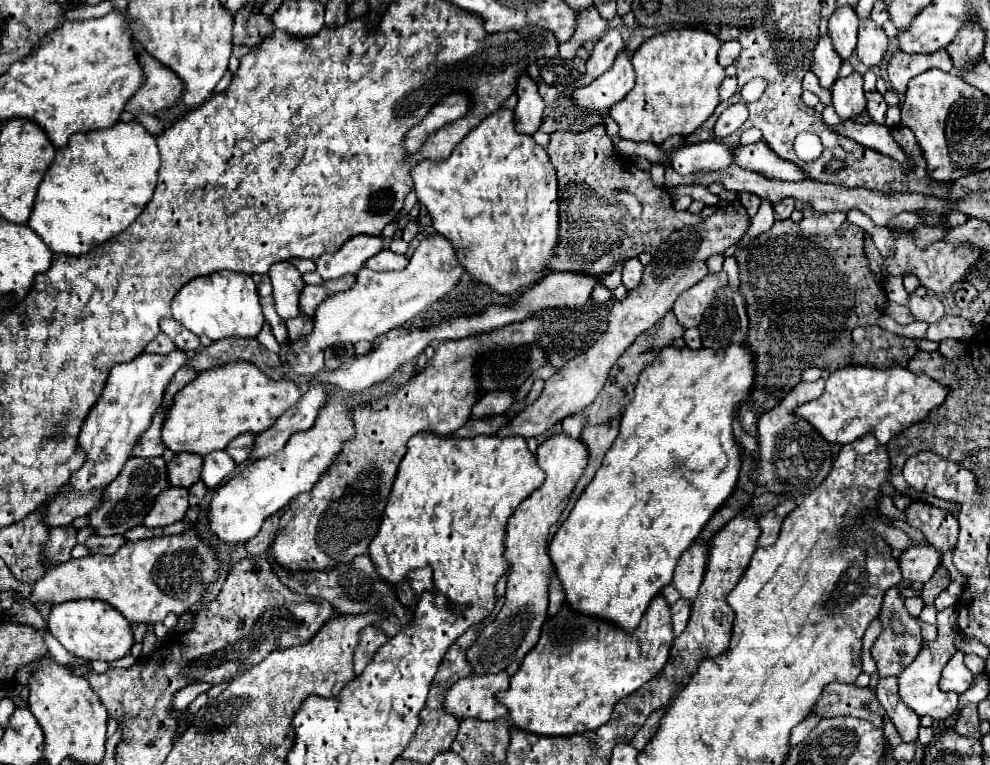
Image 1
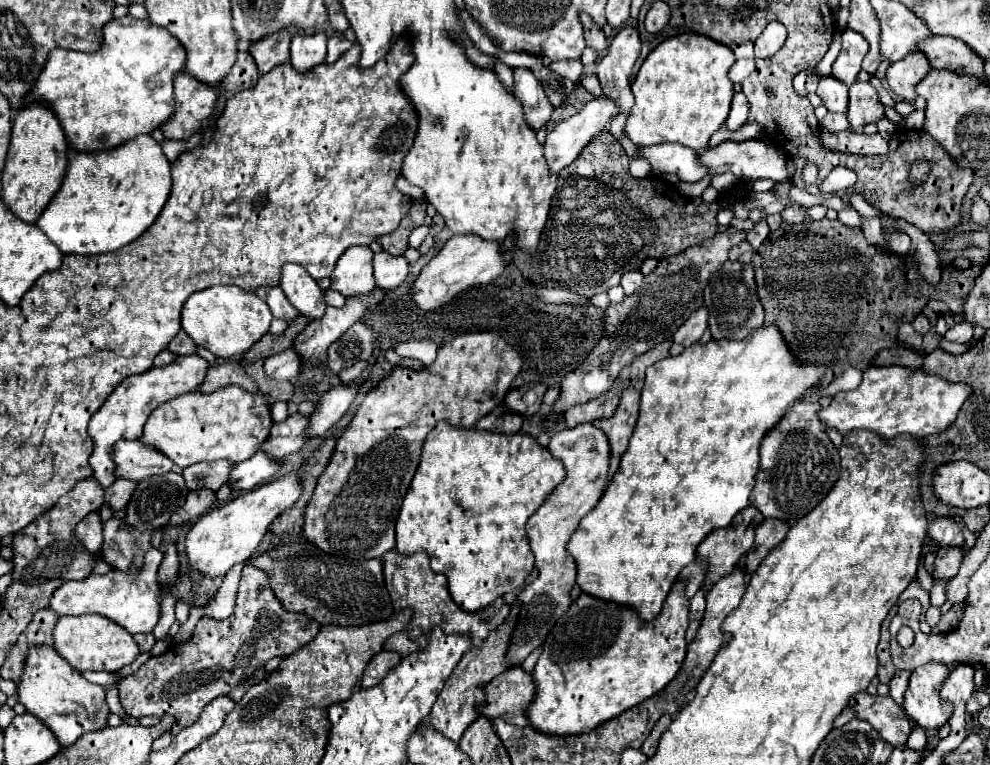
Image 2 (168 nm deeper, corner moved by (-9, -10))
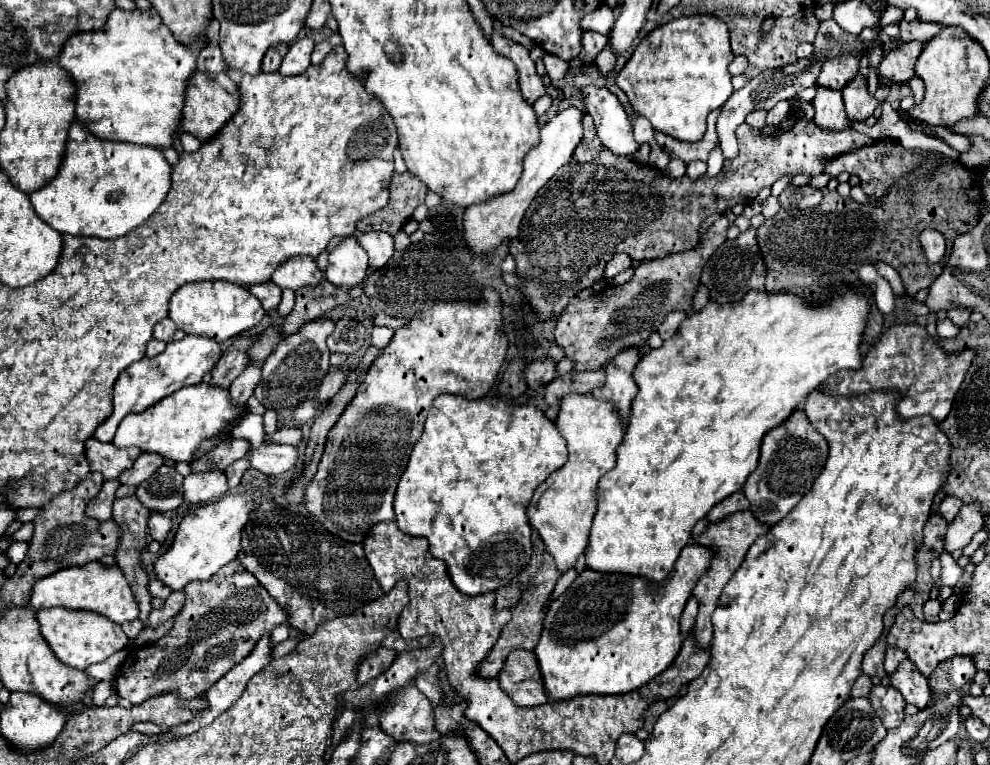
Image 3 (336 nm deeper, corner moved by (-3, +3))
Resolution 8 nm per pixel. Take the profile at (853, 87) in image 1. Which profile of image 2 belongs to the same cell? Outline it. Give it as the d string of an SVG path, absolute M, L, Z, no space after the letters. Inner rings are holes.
M856 81L850 87L850 105L848 105L848 121L852 129L862 129L868 123L876 123L884 117L884 105L878 99L876 89L870 83Z

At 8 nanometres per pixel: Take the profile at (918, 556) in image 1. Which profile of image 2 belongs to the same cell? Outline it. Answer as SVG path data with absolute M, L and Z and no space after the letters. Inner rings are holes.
M966 547L960 549L940 549L936 553L936 573L934 579L952 579L958 575L962 559L966 555Z

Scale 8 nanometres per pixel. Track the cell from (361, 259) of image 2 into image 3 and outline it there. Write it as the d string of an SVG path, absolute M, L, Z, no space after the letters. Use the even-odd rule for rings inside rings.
M346 236L328 256L326 280L340 288L354 288L364 282L368 274L366 250L354 236Z

